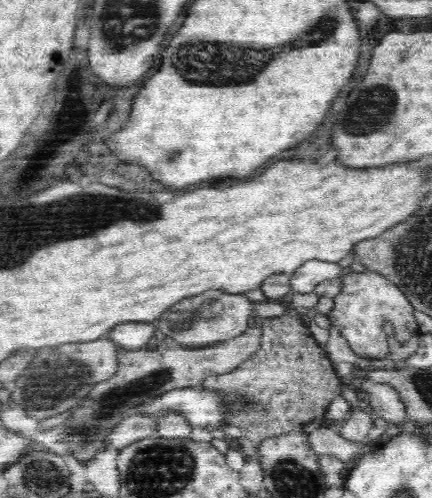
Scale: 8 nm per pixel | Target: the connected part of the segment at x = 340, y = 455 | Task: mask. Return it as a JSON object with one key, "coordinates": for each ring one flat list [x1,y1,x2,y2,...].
{"coordinates":[[323,424,308,435,310,448,318,455,330,454,344,462,354,460,362,452,363,442,350,442,340,436,337,425]]}

